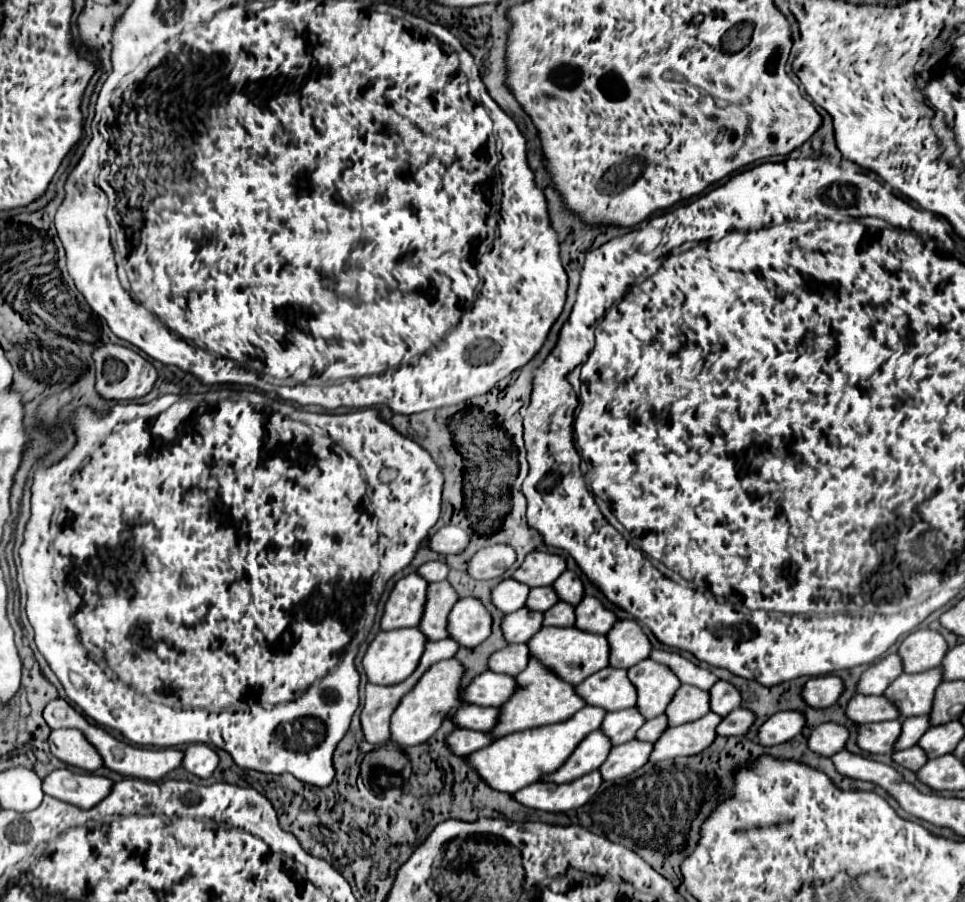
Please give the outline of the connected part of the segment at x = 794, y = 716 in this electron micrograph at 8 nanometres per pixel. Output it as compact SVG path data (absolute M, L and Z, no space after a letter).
M801 710L777 712L759 728L759 744L775 746L787 742L797 734L801 734L803 728L805 728L805 714Z

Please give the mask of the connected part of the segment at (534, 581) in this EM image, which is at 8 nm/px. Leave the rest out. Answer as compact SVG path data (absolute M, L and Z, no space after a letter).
M531 552L525 556L523 564L515 570L513 578L527 586L549 586L561 576L567 568L567 562L559 554L549 552Z

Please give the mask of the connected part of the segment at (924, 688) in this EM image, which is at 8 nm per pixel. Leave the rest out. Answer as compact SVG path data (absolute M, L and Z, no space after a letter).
M941 666L919 674L901 674L887 690L885 696L897 704L903 718L929 714L933 706L933 692L941 684Z

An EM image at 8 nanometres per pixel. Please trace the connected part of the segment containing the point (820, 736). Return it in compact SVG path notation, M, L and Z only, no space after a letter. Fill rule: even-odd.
M837 722L819 724L809 736L809 748L821 756L833 756L841 752L849 740L849 730Z

